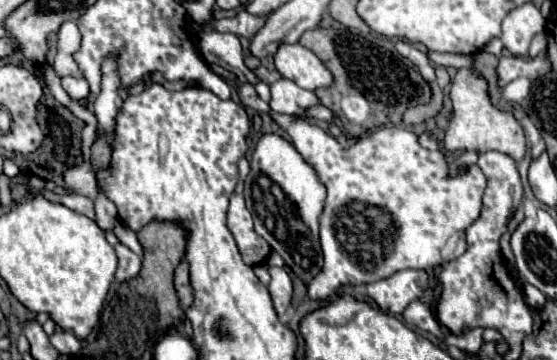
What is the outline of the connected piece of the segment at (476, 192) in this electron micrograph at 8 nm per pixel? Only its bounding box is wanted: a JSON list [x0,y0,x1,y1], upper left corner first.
[272,112,484,300]

